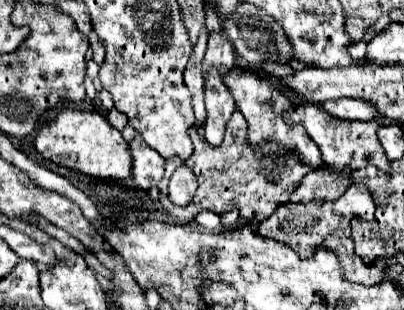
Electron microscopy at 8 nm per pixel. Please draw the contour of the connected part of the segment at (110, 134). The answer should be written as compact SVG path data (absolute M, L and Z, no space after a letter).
M64 110L52 122L40 128L34 140L34 148L46 158L60 166L78 170L94 178L124 180L132 176L132 154L120 132L108 124L98 112L86 110Z

